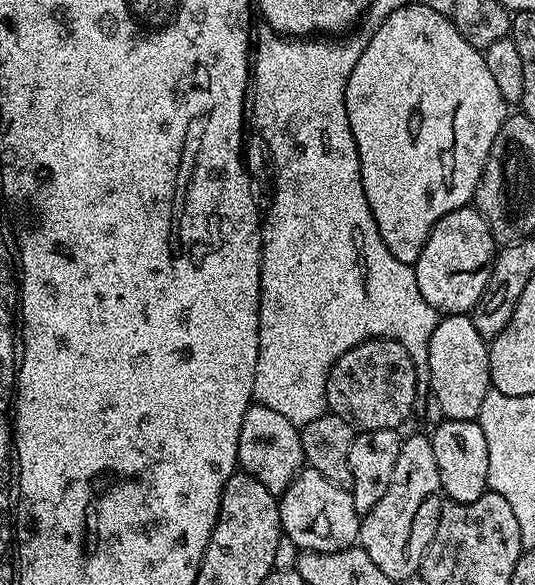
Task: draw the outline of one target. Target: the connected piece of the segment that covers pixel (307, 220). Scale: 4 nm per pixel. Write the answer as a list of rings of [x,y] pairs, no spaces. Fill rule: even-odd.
[[[267,25],[261,26],[261,28],[261,31],[258,32],[259,30],[257,30],[254,35],[254,58],[250,63],[250,119],[251,122],[252,119],[256,122],[255,130],[262,136],[268,146],[270,167],[271,170],[276,170],[276,192],[273,193],[272,204],[269,205],[268,211],[266,207],[266,214],[262,219],[262,242],[260,245],[260,336],[258,337],[258,365],[254,373],[254,389],[252,390],[252,394],[256,403],[266,405],[266,409],[274,409],[274,413],[282,413],[282,417],[286,417],[286,421],[303,425],[325,414],[324,382],[328,379],[330,369],[334,365],[334,361],[338,361],[338,357],[342,357],[342,353],[354,349],[359,343],[365,343],[368,339],[393,339],[401,343],[402,346],[408,350],[410,357],[414,361],[414,365],[418,369],[427,368],[428,346],[430,345],[430,337],[434,337],[434,329],[438,322],[438,312],[429,305],[426,301],[426,297],[422,297],[422,289],[418,289],[418,277],[416,276],[415,266],[411,263],[398,261],[398,257],[394,257],[394,253],[390,253],[390,249],[386,249],[386,245],[378,233],[378,225],[370,213],[370,205],[366,201],[366,193],[362,189],[362,173],[360,172],[360,162],[358,161],[358,149],[354,141],[354,133],[350,133],[350,121],[346,117],[346,97],[344,96],[344,90],[346,89],[346,81],[350,81],[350,73],[354,69],[358,57],[362,57],[362,49],[366,49],[369,32],[365,30],[358,32],[357,35],[349,34],[347,37],[344,37],[349,37],[349,39],[344,39],[341,43],[331,43],[333,40],[328,37],[289,37],[279,31],[272,30],[272,28]]]

